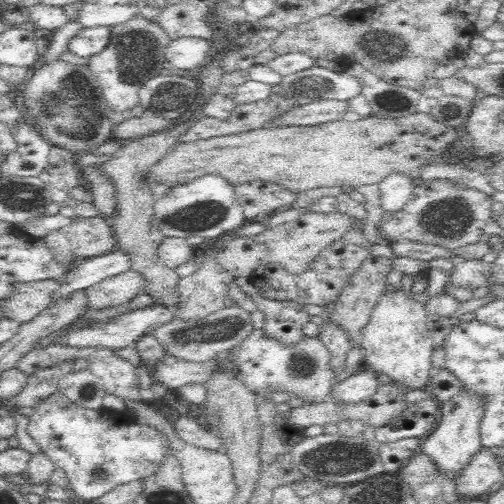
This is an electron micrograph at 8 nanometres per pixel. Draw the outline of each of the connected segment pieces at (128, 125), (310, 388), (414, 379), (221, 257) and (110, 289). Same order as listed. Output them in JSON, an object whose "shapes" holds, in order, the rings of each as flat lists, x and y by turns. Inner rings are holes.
{"shapes":[[[144,114,140,118,130,118,122,124,113,126,113,137,123,138,140,138,154,134,156,132,167,130,169,127,179,123,179,119,166,119,160,115]],[[253,330,252,334,230,349,222,359,230,359,236,363,236,375,240,381,250,387,254,394,260,388,278,388,290,392,294,397,311,398,310,402,327,400,327,394,335,376,329,369,329,352,325,346,315,338,304,338,296,346,288,348,281,342,266,339,262,330]],[[401,288,395,293,390,293,386,289,378,299,374,310,372,310,370,323,363,329,362,351,360,354,364,357,364,360,361,366,382,375,385,380,401,384,407,389,429,390,432,377,431,356,435,347,435,340,430,336,426,318,425,305,411,299,410,293,403,291]],[[310,211,300,215,298,220,280,224,280,226,264,231,262,234,228,240,224,246,220,246,216,250,214,259,233,280,248,276,248,272,252,270,252,262,254,262,254,270,256,270,256,260,260,260,262,264,274,263,292,276,304,274,304,272,311,270,311,267,318,261,320,254,334,240,344,238,346,233,355,230,354,221,346,214,338,212,324,214]],[[128,269,122,274,108,277,85,290,87,310,108,310,124,306,143,292,145,278,139,272]]]}

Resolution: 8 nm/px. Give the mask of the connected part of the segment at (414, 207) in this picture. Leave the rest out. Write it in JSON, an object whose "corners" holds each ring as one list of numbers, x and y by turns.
{"corners":[[430,180,427,184,425,187,414,188,408,203,397,212,384,211,380,223,385,236,390,237,392,241,432,244,453,250,478,242,484,232,484,227,493,218,490,210,493,200,482,192,456,184,451,180]]}

